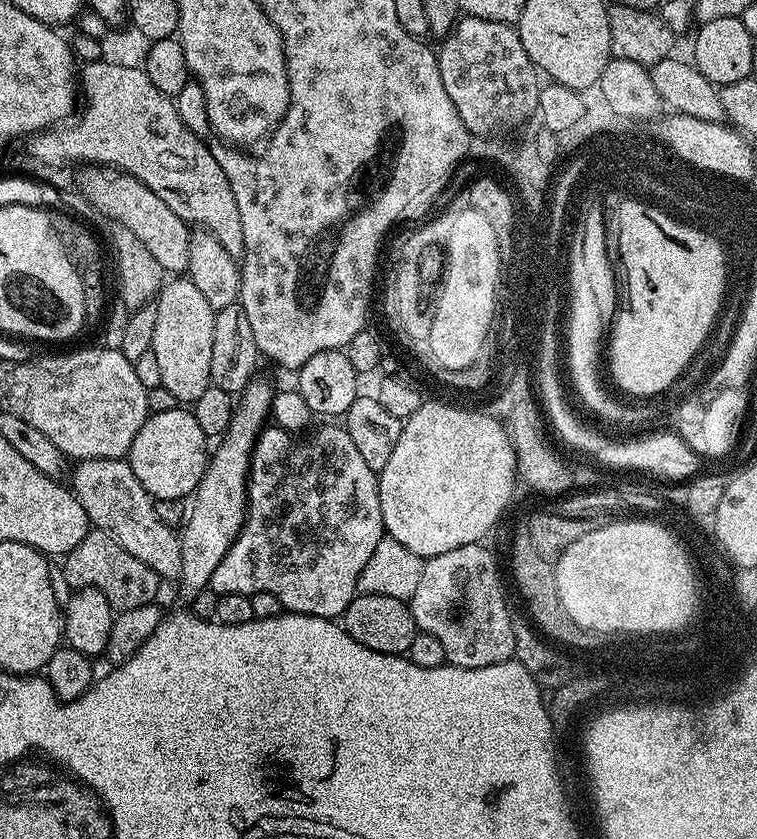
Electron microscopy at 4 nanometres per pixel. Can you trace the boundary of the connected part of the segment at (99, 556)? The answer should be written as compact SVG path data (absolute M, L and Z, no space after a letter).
M90 530L74 550L63 557L62 569L66 582L72 590L78 588L93 588L102 590L111 602L113 609L125 612L134 610L143 604L153 603L157 599L156 591L162 587L160 576L146 566L146 562L138 562L130 550L126 550L108 532Z

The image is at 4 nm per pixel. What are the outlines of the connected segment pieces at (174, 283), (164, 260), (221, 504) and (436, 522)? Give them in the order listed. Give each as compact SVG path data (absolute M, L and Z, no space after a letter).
M172 278L161 284L154 305L157 322L151 352L154 358L158 358L162 373L160 387L170 390L181 405L195 405L212 382L210 353L214 346L214 318L217 311L189 278Z
M89 164L81 167L76 176L76 184L80 187L80 192L101 212L104 216L116 220L117 225L124 227L138 238L154 254L158 266L164 268L168 274L187 273L191 262L190 255L190 228L185 224L150 186L138 182L129 172L124 172L121 168L110 168L99 164Z
M253 378L239 393L228 429L219 437L217 444L220 445L211 449L200 484L190 497L190 515L183 521L184 532L179 533L182 574L178 587L185 592L185 597L191 598L211 585L218 562L222 562L226 550L235 542L240 527L244 525L244 515L248 512L248 471L252 465L252 451L266 427L274 395L271 382L260 379Z
M452 402L421 403L420 408L403 421L398 442L386 466L378 473L378 498L385 533L422 558L446 554L446 550L458 550L458 546L481 543L512 500L512 491L518 485L516 451L507 427L482 411L459 412Z

